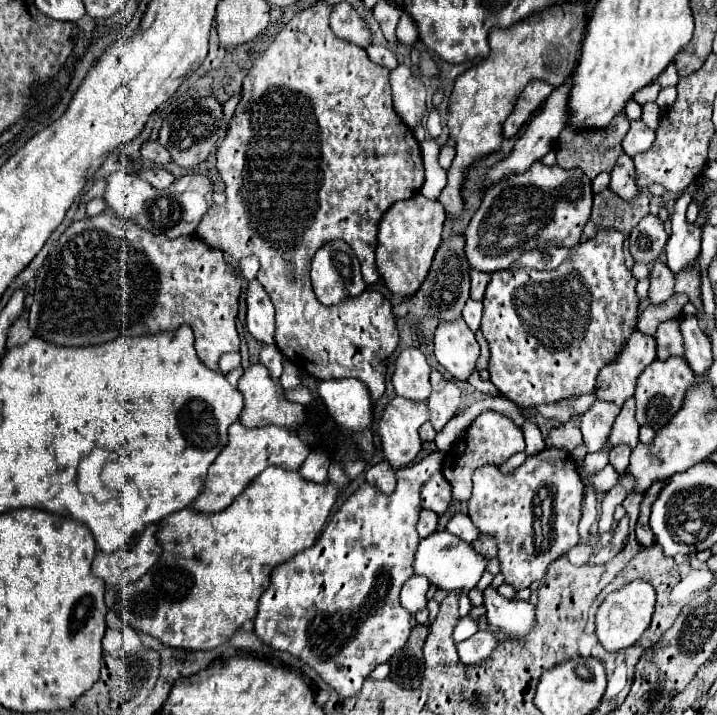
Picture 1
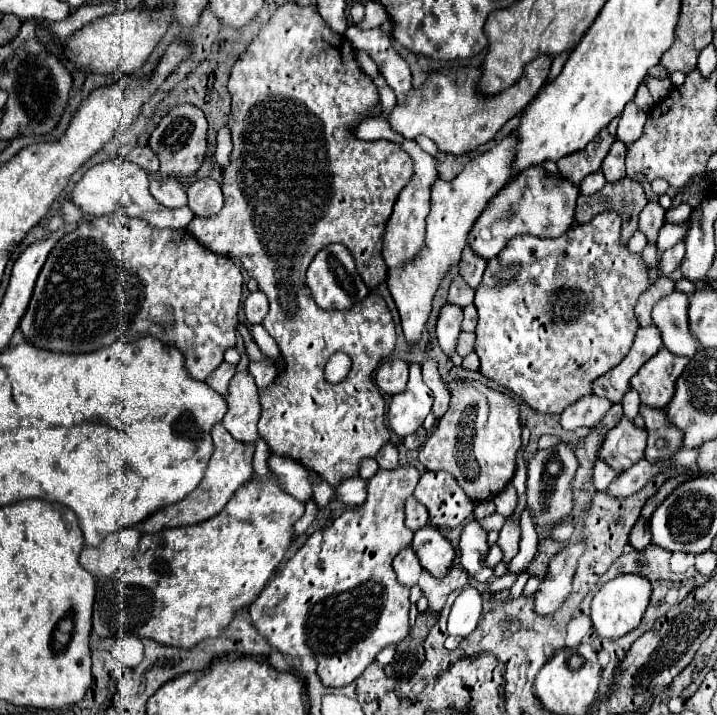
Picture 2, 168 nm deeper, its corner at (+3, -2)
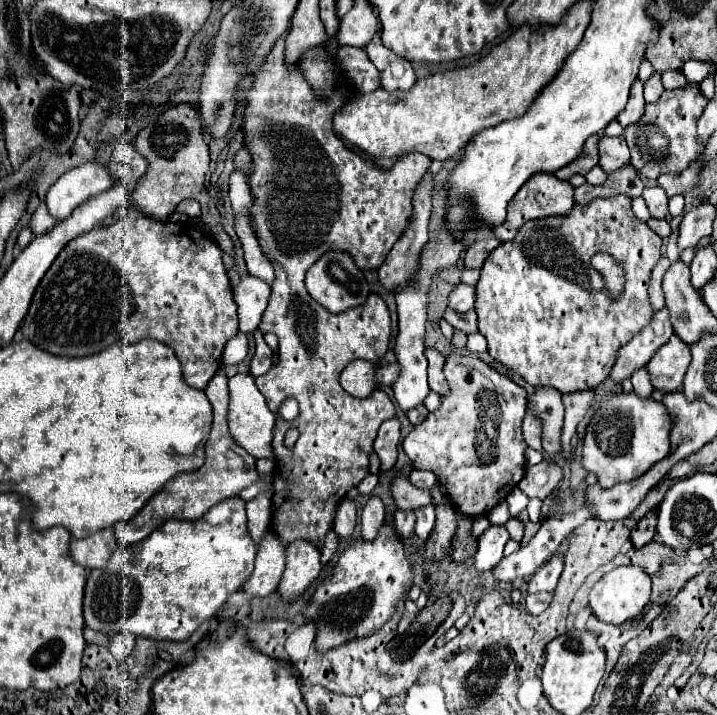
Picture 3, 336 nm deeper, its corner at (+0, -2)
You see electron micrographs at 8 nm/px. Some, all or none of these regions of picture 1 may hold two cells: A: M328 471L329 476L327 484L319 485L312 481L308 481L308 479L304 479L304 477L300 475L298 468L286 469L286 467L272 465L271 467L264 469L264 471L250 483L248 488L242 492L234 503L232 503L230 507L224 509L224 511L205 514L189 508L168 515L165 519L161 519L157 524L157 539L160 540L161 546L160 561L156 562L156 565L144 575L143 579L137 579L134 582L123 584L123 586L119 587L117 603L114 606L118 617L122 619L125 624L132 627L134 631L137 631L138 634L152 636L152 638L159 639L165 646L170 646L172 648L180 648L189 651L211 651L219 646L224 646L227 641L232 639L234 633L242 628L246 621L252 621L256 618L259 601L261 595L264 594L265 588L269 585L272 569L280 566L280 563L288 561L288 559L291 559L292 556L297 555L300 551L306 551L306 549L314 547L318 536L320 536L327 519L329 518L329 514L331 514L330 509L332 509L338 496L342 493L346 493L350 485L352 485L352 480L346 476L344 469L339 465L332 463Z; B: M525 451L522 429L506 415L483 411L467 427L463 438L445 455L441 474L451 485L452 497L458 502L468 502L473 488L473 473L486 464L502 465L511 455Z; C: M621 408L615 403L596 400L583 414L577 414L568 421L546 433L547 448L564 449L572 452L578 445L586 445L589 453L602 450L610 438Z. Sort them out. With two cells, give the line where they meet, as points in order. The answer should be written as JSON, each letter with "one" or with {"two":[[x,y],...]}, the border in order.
{"A":"one","B":"one","C":{"two":[[581,414],[577,425],[583,442]]}}

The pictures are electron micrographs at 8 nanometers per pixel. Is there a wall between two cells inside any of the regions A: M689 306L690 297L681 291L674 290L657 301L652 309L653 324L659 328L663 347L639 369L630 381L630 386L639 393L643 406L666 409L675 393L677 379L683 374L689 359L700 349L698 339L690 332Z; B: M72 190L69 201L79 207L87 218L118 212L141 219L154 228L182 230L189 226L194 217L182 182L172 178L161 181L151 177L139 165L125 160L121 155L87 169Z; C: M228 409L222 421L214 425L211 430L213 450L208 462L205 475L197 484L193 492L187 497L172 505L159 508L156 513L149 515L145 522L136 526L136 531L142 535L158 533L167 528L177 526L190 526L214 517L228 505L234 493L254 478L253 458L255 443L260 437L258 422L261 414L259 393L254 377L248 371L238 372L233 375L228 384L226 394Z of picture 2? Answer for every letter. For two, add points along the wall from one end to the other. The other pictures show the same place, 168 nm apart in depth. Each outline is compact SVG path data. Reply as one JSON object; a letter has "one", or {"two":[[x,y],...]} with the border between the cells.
{"A":{"two":[[663,346],[674,354],[690,357]]},"B":{"two":[[151,177],[149,179],[150,194],[161,204],[170,208],[187,206]]},"C":{"two":[[222,421],[225,429],[235,439],[254,444]]}}

